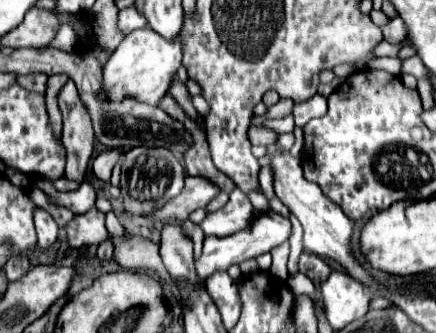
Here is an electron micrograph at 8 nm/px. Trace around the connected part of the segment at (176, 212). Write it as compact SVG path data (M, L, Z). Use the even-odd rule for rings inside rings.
M186 177L184 181L184 189L178 197L174 197L172 201L168 201L160 211L148 215L152 219L158 219L162 223L170 219L180 219L186 221L188 215L200 207L206 207L216 195L220 193L220 189L206 177Z

